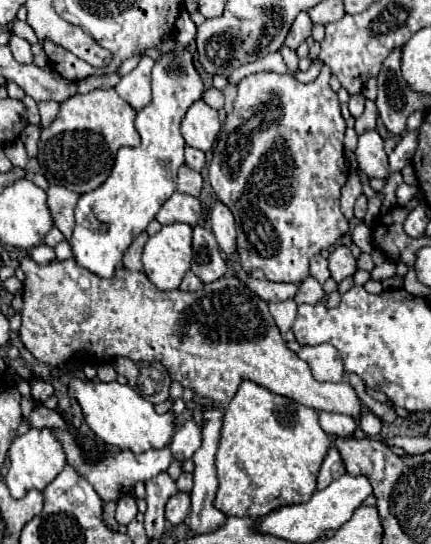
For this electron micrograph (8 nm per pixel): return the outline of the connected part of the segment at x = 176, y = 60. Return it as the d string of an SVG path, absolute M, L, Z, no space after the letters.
M175 49L163 55L153 67L153 101L137 113L135 129L141 135L139 147L123 147L107 181L81 195L75 207L75 229L69 241L79 267L99 275L113 277L127 245L147 229L161 205L175 193L177 169L185 163L185 141L179 127L187 109L201 99L203 81L193 67L191 53Z

